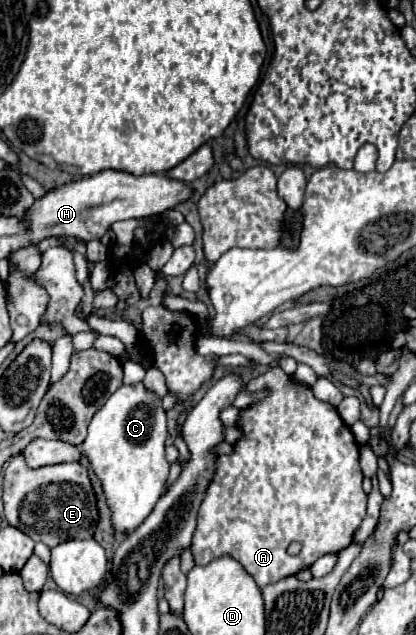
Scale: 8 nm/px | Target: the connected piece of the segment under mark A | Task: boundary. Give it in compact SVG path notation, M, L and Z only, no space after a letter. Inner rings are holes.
M278 364L270 366L264 374L252 378L248 384L246 384L246 392L252 394L252 392L262 392L262 390L268 390L268 394L262 398L262 400L256 400L252 402L250 406L242 408L240 410L240 418L238 418L238 424L242 428L242 436L236 440L234 444L234 452L228 454L228 456L218 456L216 460L216 472L206 488L206 494L204 494L204 500L198 508L198 526L196 526L196 532L194 532L194 538L192 538L192 554L194 554L194 560L196 564L204 566L204 564L210 564L212 560L220 558L220 556L230 556L234 558L236 562L242 564L242 568L254 578L254 582L262 588L266 584L272 584L272 582L278 582L278 580L284 580L288 576L294 576L298 574L300 570L312 566L320 556L324 554L330 554L330 552L340 552L344 550L348 544L352 544L354 540L354 532L356 528L360 526L360 522L364 520L366 516L366 492L362 490L362 470L360 470L360 446L352 434L352 430L342 422L338 410L328 404L328 402L320 402L314 394L312 394L312 388L306 386L306 384L300 384L294 376L286 374ZM290 542L300 542L302 544L302 550L296 554L296 556L290 556L288 554L288 546Z

